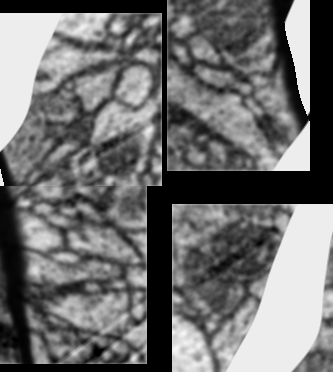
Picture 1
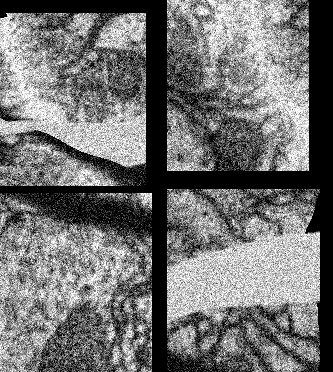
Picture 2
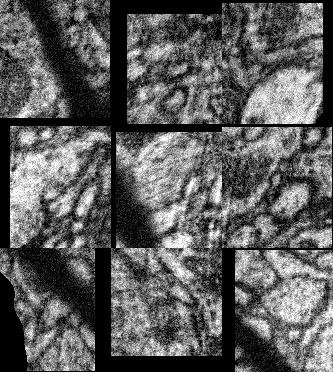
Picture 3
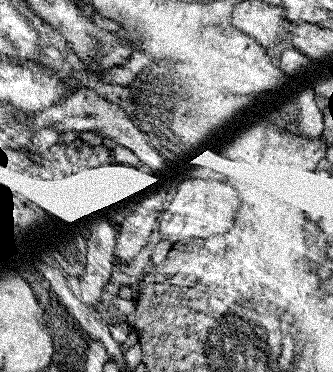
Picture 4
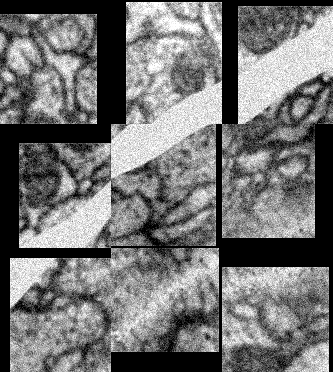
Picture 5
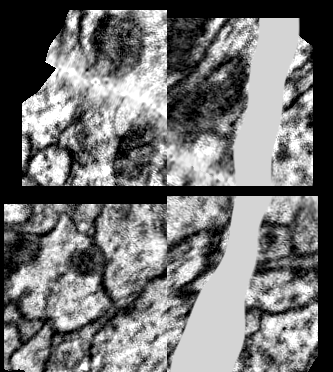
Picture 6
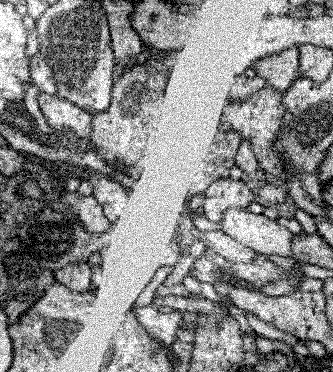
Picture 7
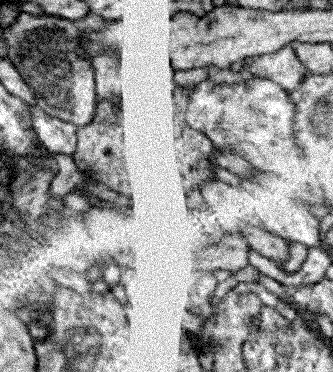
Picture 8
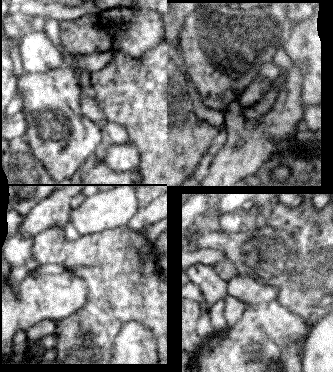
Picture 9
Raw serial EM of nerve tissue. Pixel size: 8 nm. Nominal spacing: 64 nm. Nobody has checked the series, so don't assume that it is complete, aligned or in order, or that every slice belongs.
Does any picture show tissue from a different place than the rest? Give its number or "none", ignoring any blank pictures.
6

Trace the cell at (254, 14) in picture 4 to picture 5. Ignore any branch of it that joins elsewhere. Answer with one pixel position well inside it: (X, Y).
(68, 29)

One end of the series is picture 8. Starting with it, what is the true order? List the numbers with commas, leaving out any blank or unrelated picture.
8, 7, 1, 9, 5, 3, 2, 4

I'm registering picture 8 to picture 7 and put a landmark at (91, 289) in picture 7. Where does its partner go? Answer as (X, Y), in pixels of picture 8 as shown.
(98, 292)

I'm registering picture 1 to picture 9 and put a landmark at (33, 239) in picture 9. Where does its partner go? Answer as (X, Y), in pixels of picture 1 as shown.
(124, 259)

